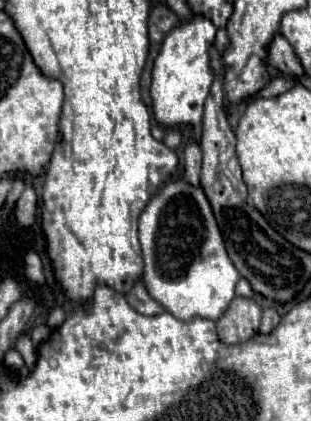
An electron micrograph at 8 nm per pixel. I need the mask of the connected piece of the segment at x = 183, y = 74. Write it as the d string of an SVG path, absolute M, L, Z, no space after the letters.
M193 16L189 22L173 28L165 38L159 56L155 58L153 80L149 88L153 118L163 124L163 128L191 124L193 137L199 143L202 135L203 104L213 82L213 72L209 66L209 46L215 40L215 32L217 28L205 16Z

